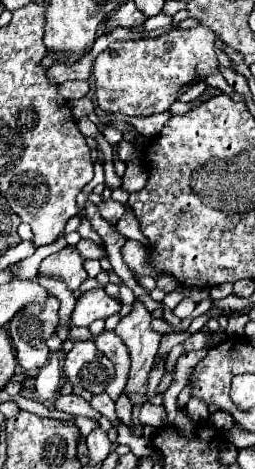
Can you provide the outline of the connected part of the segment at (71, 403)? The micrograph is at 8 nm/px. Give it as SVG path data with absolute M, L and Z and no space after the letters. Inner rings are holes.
M69 394L69 396L59 396L55 400L55 408L57 410L63 410L63 412L69 412L73 416L85 416L85 418L91 418L91 420L99 420L101 414L87 402L83 400L81 396L77 394Z

